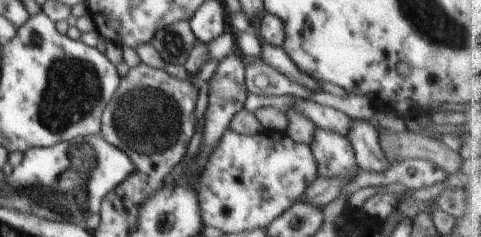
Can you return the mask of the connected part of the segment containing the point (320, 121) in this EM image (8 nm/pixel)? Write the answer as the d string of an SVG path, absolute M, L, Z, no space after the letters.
M309 98L293 101L290 111L301 113L307 119L311 119L317 127L325 129L325 131L331 131L331 133L339 133L343 137L349 135L349 129L353 125L353 119L344 112L317 104Z

